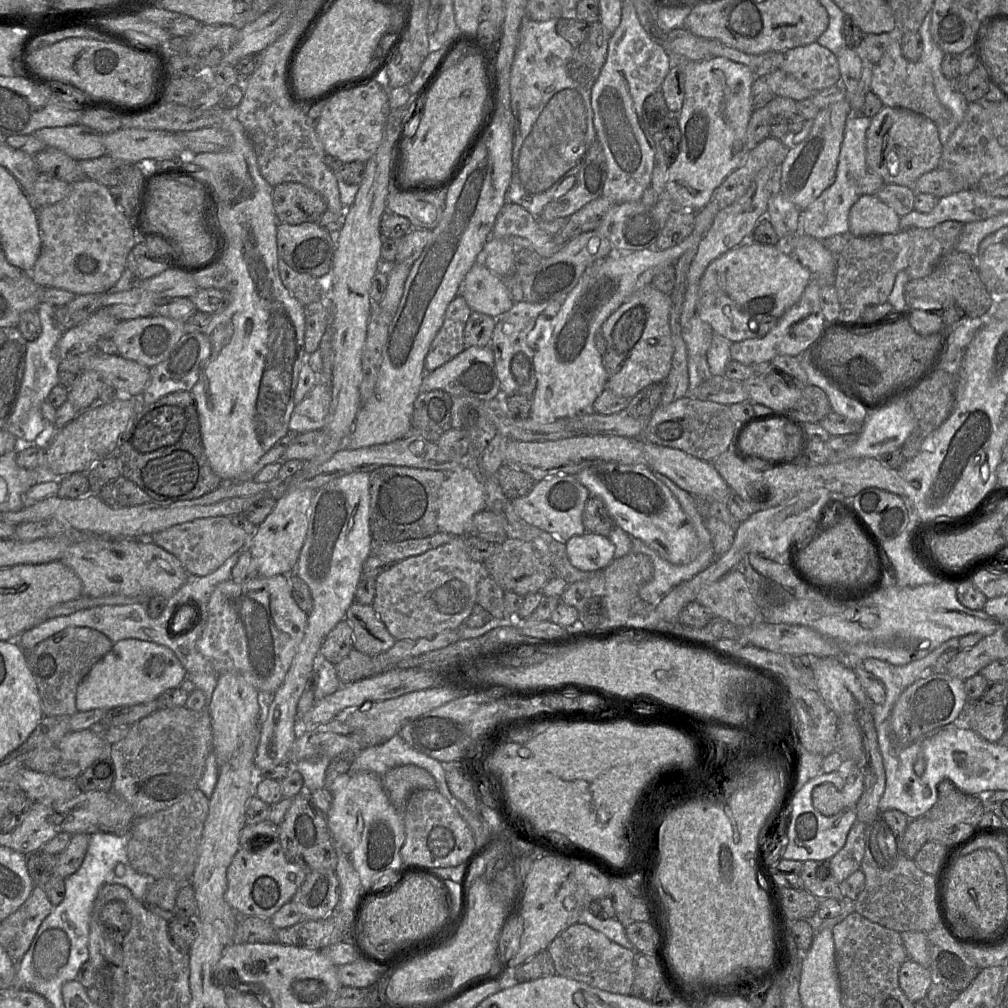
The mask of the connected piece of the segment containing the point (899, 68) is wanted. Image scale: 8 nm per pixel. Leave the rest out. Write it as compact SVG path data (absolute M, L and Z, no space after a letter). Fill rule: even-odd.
M901 34L894 36L885 53L874 65L870 91L876 94L884 106L903 108L921 114L936 126L946 124L951 118L951 112L939 101L934 88L930 69L920 60L907 60L901 48Z

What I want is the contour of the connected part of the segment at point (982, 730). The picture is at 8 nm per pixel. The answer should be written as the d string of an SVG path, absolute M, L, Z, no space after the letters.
M967 698L967 704L964 707L963 713L960 717L960 722L952 723L959 723L972 729L989 742L997 742L1005 732L1002 719L1003 710L1004 703L987 704L980 702L980 700L968 701Z

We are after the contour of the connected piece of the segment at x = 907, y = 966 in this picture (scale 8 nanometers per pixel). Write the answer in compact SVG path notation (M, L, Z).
M908 958L900 966L898 981L907 998L916 1003L927 995L932 984L932 972Z

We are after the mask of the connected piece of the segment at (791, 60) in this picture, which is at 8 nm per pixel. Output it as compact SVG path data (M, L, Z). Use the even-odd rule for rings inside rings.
M817 42L778 53L781 56L779 69L792 75L804 87L814 93L830 88L840 80L836 55L827 48L820 46Z

